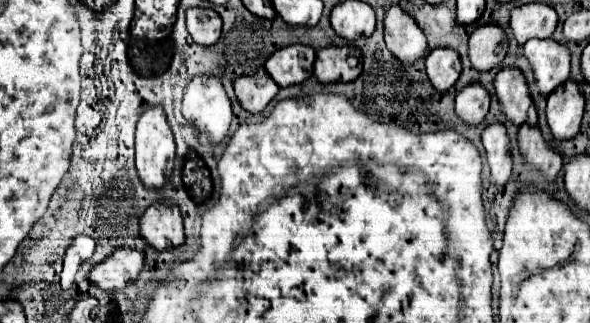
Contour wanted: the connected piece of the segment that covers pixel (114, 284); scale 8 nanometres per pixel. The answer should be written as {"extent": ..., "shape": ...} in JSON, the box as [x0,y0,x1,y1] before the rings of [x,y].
{"extent":[90,249,144,291],"shape":[[[116,249],[112,257],[108,257],[90,273],[90,283],[104,291],[120,291],[126,285],[130,285],[130,281],[136,281],[142,269],[144,269],[142,251]]]}

